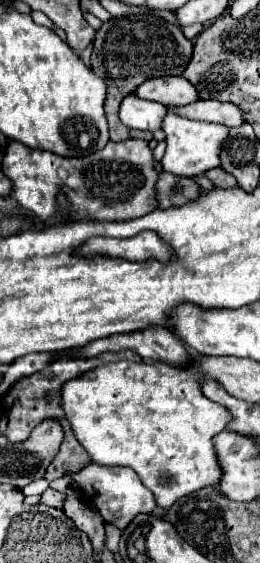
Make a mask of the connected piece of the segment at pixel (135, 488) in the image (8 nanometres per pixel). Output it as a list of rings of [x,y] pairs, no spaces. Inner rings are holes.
[[[89,462],[79,472],[67,472],[65,478],[69,478],[73,484],[77,484],[77,488],[83,492],[83,496],[101,496],[101,516],[103,516],[103,520],[107,524],[117,526],[119,530],[123,530],[135,514],[153,512],[155,506],[157,506],[151,490],[147,490],[143,486],[143,482],[139,482],[139,476],[131,468],[121,468],[121,466],[107,468],[107,466],[99,466],[95,462]]]

